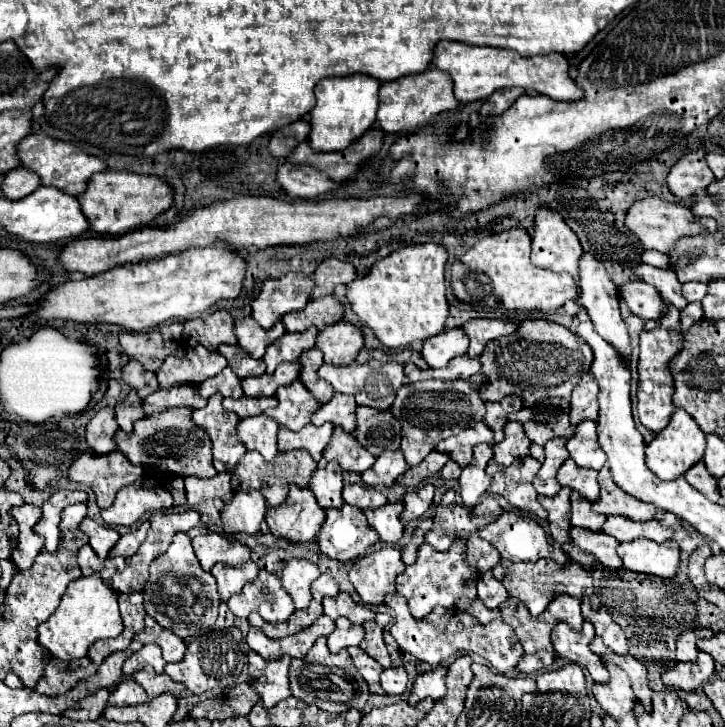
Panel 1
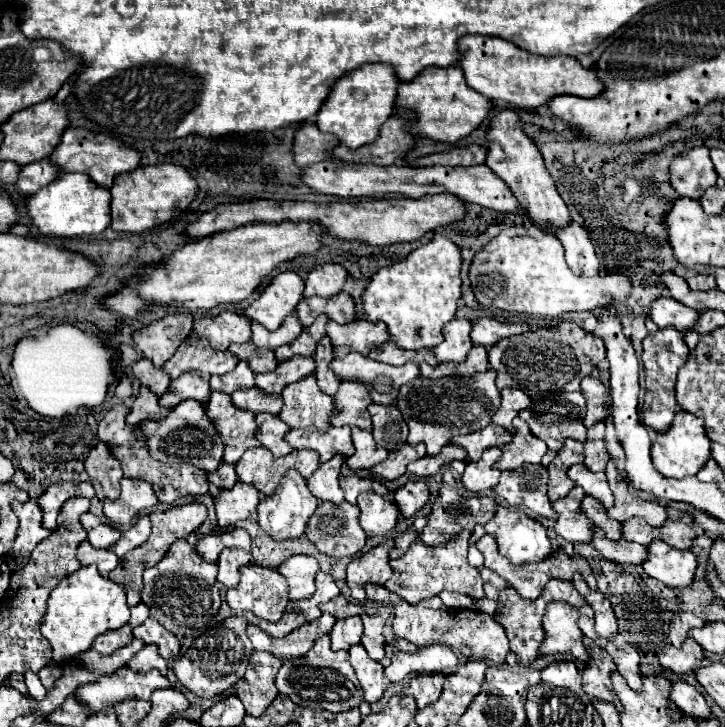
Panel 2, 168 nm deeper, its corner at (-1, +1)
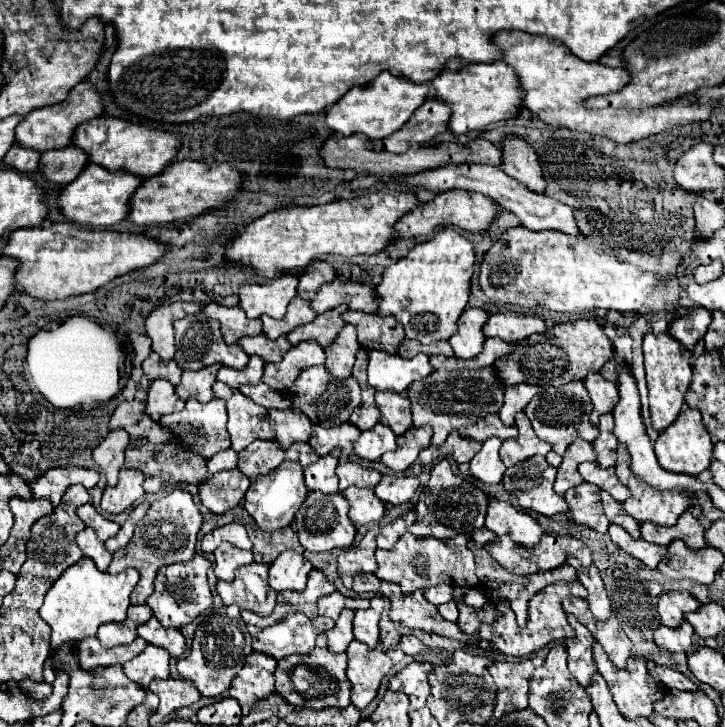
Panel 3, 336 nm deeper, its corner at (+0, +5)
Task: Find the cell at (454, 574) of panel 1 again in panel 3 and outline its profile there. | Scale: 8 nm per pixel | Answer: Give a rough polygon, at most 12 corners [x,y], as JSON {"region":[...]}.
{"region":[[403,534],[377,550],[379,580],[405,594],[441,582],[473,588],[467,536]]}

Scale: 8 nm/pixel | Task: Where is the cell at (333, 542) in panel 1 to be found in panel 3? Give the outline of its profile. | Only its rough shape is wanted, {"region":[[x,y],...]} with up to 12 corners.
{"region":[[309,492],[295,514],[303,548],[349,548],[357,528],[343,494]]}

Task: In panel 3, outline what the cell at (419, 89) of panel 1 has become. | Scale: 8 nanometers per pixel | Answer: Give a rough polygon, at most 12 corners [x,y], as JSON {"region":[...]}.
{"region":[[459,58],[431,82],[449,132],[517,116],[523,92],[505,62]]}

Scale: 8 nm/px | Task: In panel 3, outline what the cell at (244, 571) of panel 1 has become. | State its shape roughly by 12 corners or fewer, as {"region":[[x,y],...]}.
{"region":[[221,544],[213,552],[215,576],[233,580],[237,566],[253,562],[249,550]]}

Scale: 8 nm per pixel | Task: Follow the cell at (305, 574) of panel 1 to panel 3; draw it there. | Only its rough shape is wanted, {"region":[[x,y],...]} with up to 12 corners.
{"region":[[287,550],[269,568],[277,592],[303,590],[311,562]]}

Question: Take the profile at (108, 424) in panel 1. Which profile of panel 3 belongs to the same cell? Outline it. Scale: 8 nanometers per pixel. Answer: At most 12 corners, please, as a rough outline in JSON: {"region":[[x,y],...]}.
{"region":[[121,402],[109,428],[129,434],[125,468],[145,492],[207,480],[207,460],[179,452],[171,432]]}

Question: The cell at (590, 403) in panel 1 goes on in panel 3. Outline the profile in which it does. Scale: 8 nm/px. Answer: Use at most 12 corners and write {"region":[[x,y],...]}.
{"region":[[599,372],[583,380],[593,402],[591,424],[613,412],[619,394],[617,384]]}

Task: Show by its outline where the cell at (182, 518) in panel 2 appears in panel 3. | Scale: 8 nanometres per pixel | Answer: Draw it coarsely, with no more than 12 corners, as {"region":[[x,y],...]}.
{"region":[[187,490],[155,500],[109,574],[141,574],[145,604],[161,566],[191,560],[201,512]]}

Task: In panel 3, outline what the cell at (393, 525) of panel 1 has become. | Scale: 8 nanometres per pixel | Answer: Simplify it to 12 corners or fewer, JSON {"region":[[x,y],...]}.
{"region":[[351,486],[349,500],[355,526],[379,524],[385,504],[373,490]]}

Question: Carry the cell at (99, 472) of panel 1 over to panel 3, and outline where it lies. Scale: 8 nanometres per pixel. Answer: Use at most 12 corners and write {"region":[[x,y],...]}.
{"region":[[111,430],[93,448],[93,462],[117,484],[127,448],[127,432]]}

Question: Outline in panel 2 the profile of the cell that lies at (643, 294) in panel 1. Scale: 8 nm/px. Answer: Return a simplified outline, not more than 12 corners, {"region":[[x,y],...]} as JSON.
{"region":[[660,296],[650,318],[658,328],[694,330],[700,312]]}

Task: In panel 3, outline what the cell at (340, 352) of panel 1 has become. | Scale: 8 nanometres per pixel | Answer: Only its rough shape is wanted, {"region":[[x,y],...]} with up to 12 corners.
{"region":[[345,312],[363,348],[397,352],[405,338],[393,316]]}

